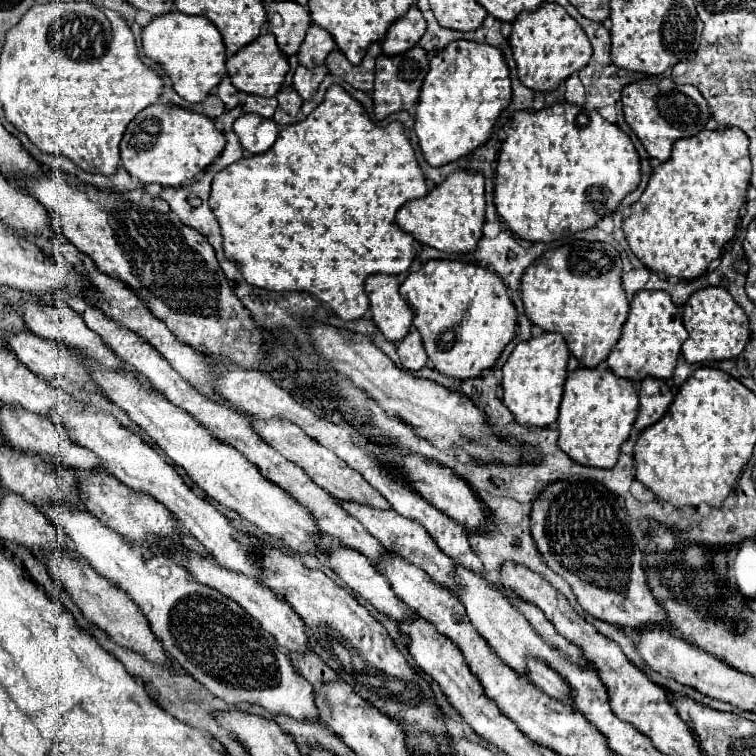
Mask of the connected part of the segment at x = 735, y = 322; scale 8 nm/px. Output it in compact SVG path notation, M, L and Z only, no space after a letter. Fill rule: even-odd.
M710 286L696 290L682 310L684 326L688 330L688 338L682 344L682 356L694 362L708 362L708 360L730 360L742 354L748 338L750 338L750 324L744 310L734 302L734 298L722 286Z

